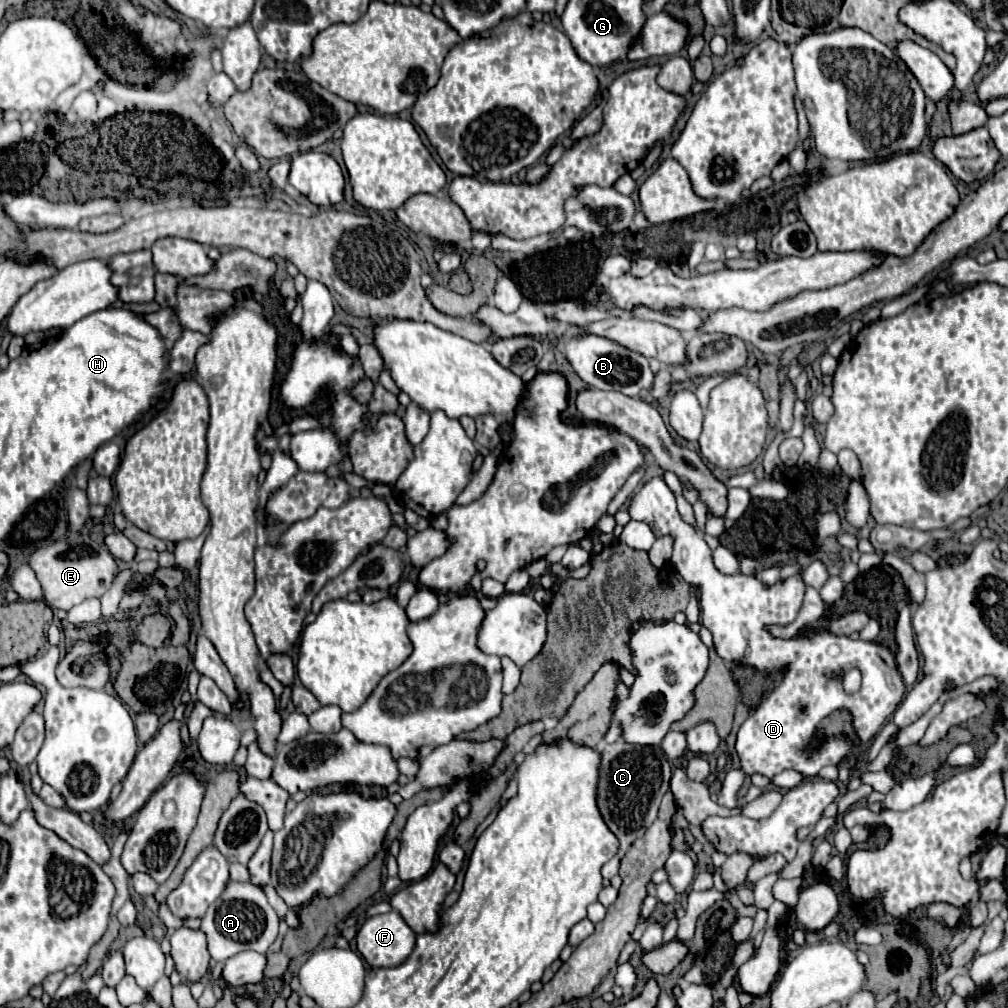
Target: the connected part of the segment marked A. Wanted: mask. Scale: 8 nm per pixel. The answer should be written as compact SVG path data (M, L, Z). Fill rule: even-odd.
M230 881L228 887L226 887L226 891L210 905L208 913L202 917L202 927L200 927L200 929L202 929L202 931L206 933L206 937L208 937L208 951L210 951L212 959L216 959L216 961L226 961L226 959L230 959L232 955L242 953L242 951L248 951L248 949L258 951L258 953L266 953L268 947L274 943L274 939L276 939L276 935L278 935L278 915L276 915L276 911L268 905L262 887L252 885L252 883L234 883L234 881Z

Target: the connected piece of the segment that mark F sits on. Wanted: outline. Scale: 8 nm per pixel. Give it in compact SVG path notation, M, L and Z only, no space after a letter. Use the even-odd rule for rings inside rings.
M398 911L374 915L364 921L356 935L356 947L372 967L396 967L414 949L416 933Z

